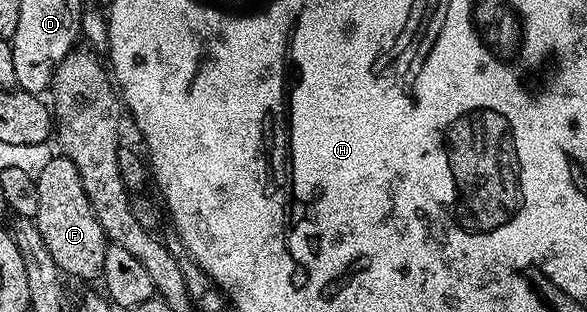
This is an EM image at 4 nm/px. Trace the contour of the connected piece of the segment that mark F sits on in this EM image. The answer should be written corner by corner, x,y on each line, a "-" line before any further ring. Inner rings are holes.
54,155
35,179
38,187
38,211
34,220
61,274
68,279
77,277
80,281
103,278
106,251
110,242
104,236
90,207
90,199
86,199
78,167
74,167
68,157

